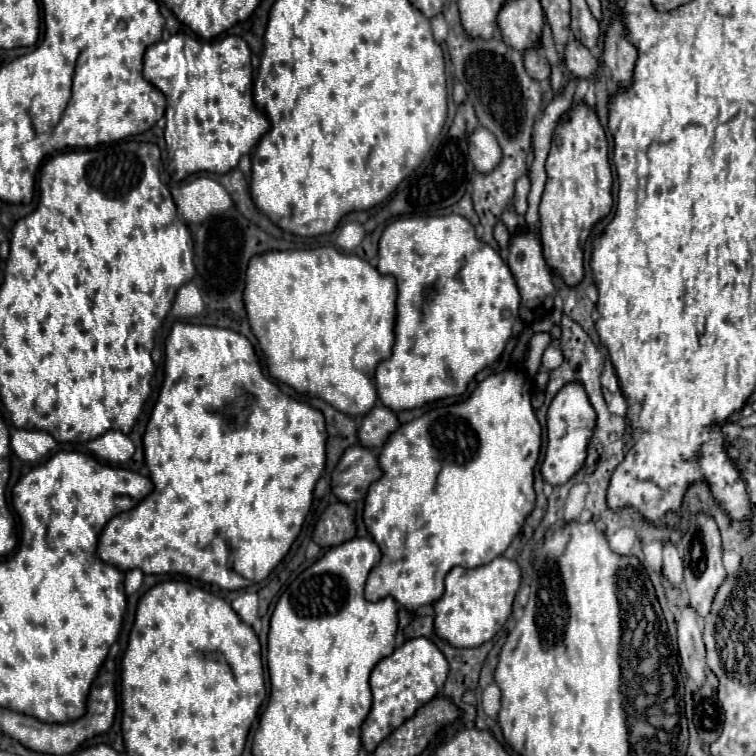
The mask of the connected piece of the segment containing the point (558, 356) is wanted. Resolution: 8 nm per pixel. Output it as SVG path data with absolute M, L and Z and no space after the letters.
M551 341L551 345L543 353L543 367L555 369L557 365L561 365L561 361L563 361L563 353L559 349L559 341Z

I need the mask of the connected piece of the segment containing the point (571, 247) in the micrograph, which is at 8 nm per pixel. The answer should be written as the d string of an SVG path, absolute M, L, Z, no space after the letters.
M587 103L569 107L555 125L551 151L545 163L547 183L539 207L541 239L547 265L559 273L567 285L577 285L583 279L583 245L591 227L603 219L613 205L611 187L613 175L609 167L607 137L597 113Z

